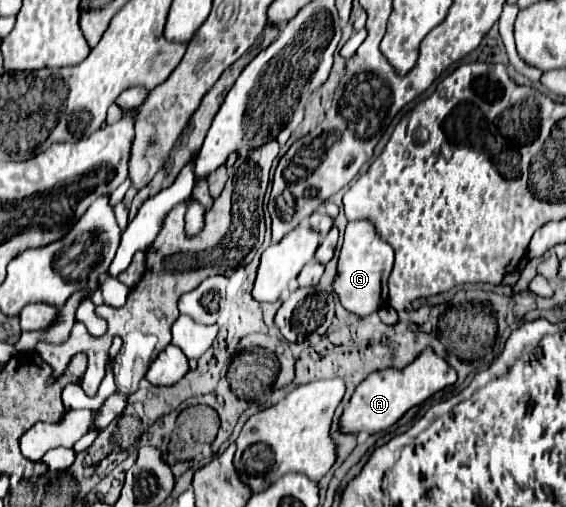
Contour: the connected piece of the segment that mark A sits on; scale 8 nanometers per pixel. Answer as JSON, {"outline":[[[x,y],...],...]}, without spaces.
{"outline":[[[427,347],[413,363],[409,363],[403,369],[387,367],[383,371],[371,373],[353,393],[349,405],[345,407],[341,415],[341,429],[345,433],[379,433],[383,429],[389,429],[393,423],[397,423],[411,407],[423,403],[433,393],[441,391],[447,385],[453,385],[457,381],[457,373],[443,357],[439,357],[433,347]]]}

